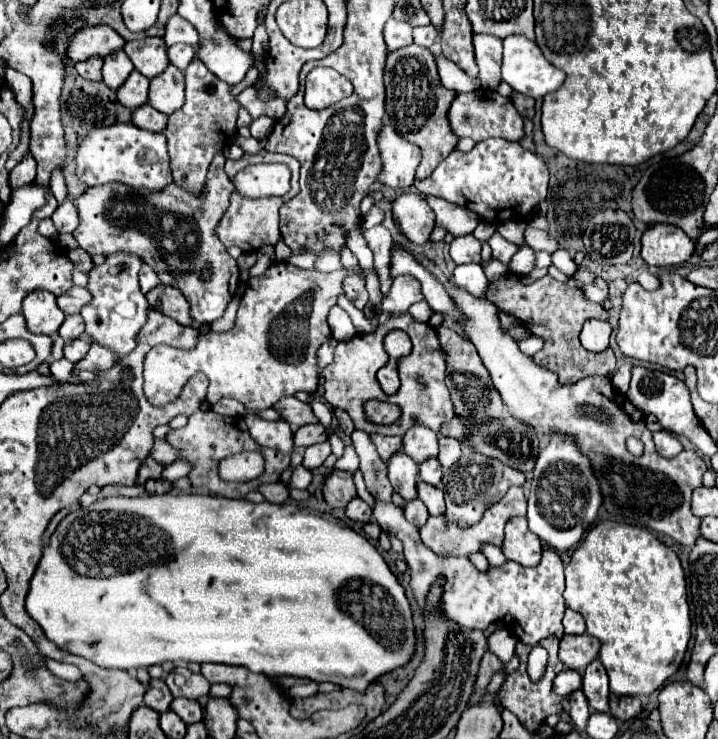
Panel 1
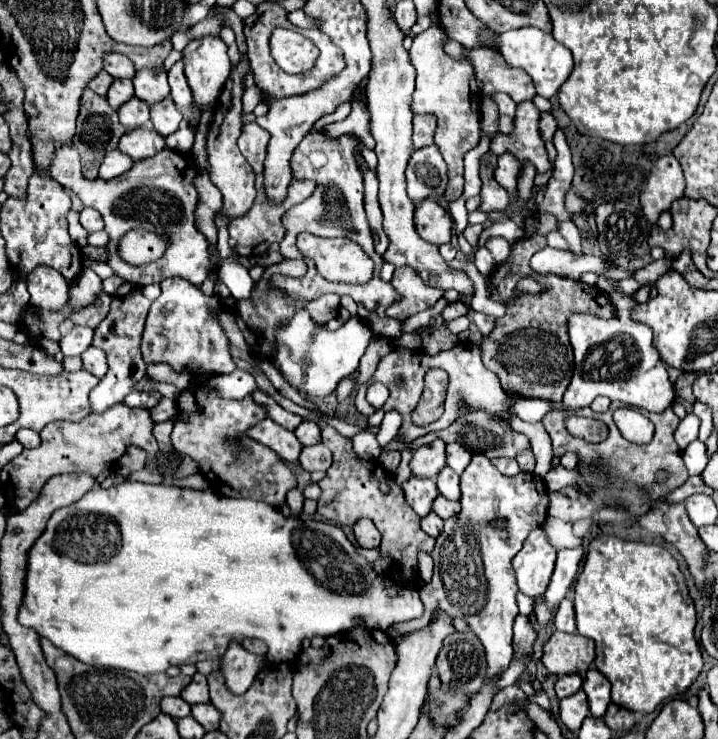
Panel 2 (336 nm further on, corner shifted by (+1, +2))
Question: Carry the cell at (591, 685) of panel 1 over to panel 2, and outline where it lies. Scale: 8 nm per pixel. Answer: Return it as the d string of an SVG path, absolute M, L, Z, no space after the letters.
M591 666L587 670L585 680L583 680L583 692L587 694L591 714L595 718L603 718L605 712L607 712L607 706L611 702L611 684L609 684L609 680Z

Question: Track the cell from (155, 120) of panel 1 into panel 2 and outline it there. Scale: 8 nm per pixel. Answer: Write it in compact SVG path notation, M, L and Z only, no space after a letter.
M153 128L129 130L119 140L119 150L125 152L135 162L137 160L145 160L149 156L155 156L163 148L165 148L165 140Z

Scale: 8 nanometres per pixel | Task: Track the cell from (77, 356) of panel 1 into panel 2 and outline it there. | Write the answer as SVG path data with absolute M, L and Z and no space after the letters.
M91 346L81 358L83 358L83 368L89 370L93 376L103 378L107 374L107 356L101 348Z

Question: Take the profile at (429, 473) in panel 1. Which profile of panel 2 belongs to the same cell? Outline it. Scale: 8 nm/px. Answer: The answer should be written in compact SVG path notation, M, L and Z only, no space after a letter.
M445 466L439 476L437 476L437 488L439 492L449 498L449 500L459 500L461 498L461 490L459 490L459 476L449 468Z

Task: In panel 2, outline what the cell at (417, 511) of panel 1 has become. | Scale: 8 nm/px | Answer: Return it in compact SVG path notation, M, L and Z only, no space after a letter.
M431 512L429 516L425 516L423 520L421 520L421 528L431 536L431 538L437 538L439 534L441 534L441 528L443 528L443 520L435 514L435 512Z

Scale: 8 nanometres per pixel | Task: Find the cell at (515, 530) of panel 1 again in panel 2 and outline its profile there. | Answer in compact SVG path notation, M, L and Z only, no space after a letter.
M535 528L525 540L523 548L513 558L519 590L525 596L537 598L545 592L555 568L555 558L557 558L557 552L547 542L543 528Z

